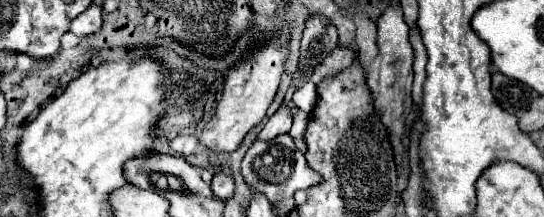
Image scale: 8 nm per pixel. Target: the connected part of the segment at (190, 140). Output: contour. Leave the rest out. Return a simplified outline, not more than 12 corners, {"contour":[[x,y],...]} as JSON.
{"contour":[[178,135],[170,147],[180,155],[196,153],[194,135]]}

